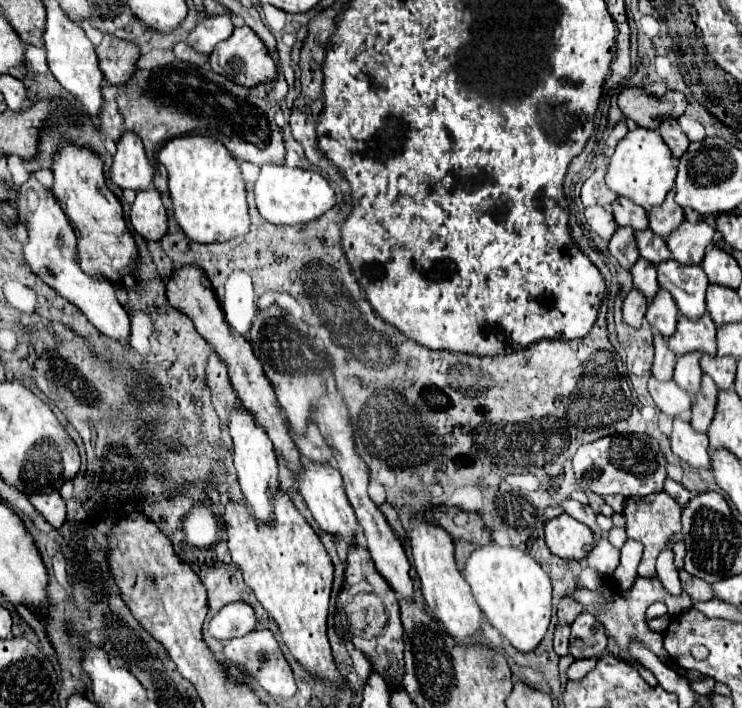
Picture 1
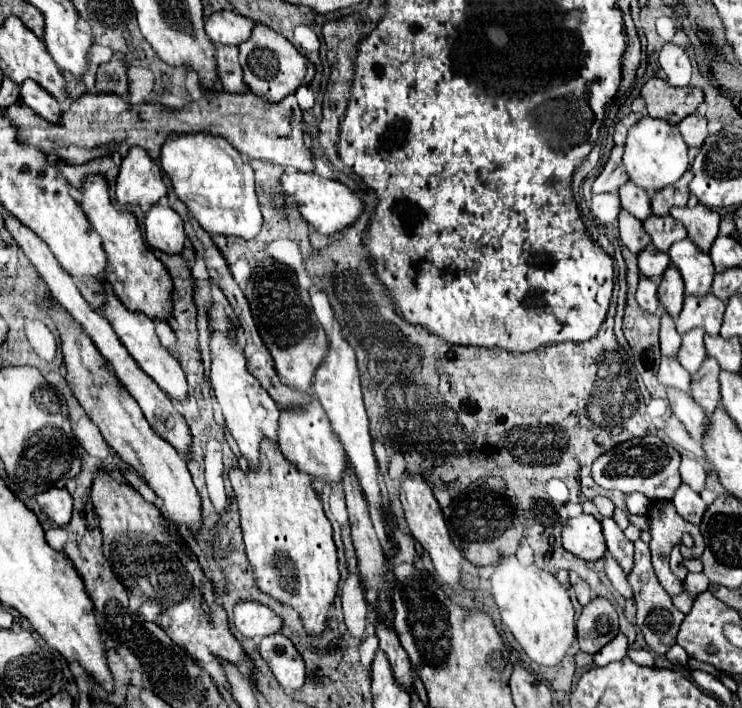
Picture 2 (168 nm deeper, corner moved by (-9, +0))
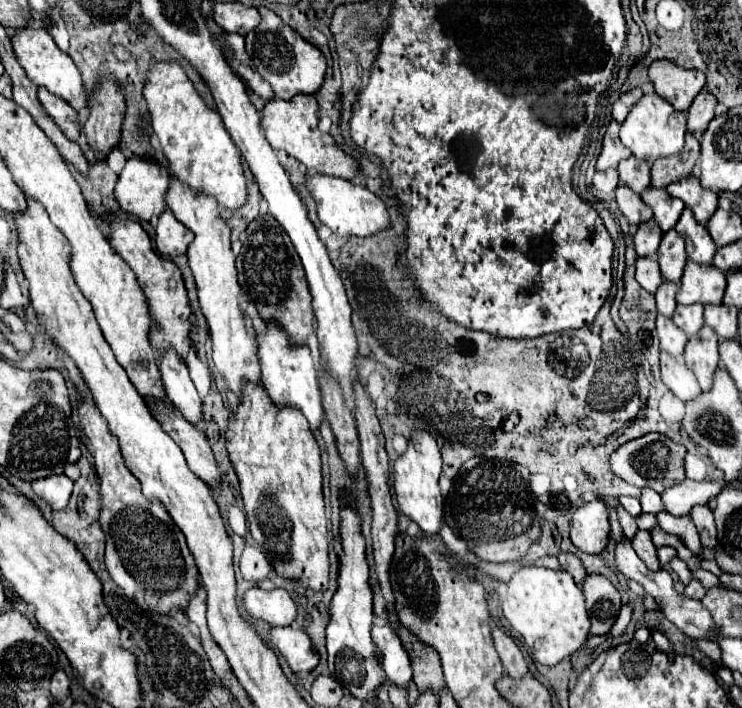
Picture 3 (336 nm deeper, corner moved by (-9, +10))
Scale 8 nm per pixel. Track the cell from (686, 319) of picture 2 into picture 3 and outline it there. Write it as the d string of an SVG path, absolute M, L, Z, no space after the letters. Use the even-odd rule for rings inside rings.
M687 262L685 274L681 278L681 288L677 294L679 304L721 306L723 294L725 294L725 274L723 272L715 270L713 266L707 266L707 270L703 270L703 266L691 266L691 262Z

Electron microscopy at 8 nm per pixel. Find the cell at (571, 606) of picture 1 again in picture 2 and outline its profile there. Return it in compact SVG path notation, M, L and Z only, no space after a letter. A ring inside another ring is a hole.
M569 572L569 576L571 576L571 586L575 588L575 594L577 594L579 604L581 604L581 606L587 606L589 600L591 600L591 590L589 590L589 586L587 586L575 572Z

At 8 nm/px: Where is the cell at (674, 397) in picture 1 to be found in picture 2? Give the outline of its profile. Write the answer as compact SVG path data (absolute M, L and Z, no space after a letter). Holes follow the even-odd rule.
M667 356L661 358L661 368L659 368L659 382L663 386L675 386L679 390L689 392L691 388L691 376L689 372L679 364L679 360L667 360Z

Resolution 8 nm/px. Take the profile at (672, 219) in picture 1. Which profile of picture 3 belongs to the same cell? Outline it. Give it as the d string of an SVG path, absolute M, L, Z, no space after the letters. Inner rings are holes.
M687 132L685 148L675 158L663 158L651 166L651 186L665 188L673 182L687 178L693 172L693 166L699 158L699 140Z

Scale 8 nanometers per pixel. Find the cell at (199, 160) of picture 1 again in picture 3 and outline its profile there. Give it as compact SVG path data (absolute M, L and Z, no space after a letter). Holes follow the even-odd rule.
M155 64L147 74L143 96L149 106L153 132L159 138L161 152L171 172L191 190L215 198L219 206L229 210L241 208L247 202L243 160L219 114L205 106L185 70L179 64Z

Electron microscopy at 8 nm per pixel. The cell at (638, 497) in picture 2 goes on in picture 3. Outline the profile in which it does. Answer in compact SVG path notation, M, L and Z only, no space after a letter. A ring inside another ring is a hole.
M643 488L643 490L641 490L639 502L641 502L641 506L643 506L643 512L651 512L651 514L663 512L661 496L659 496L655 490L651 490L651 488Z

